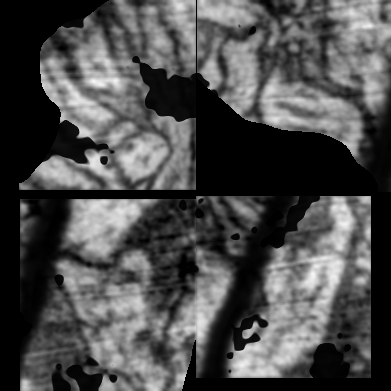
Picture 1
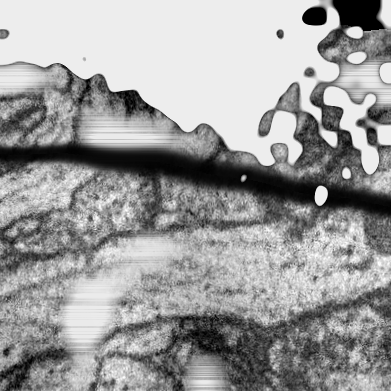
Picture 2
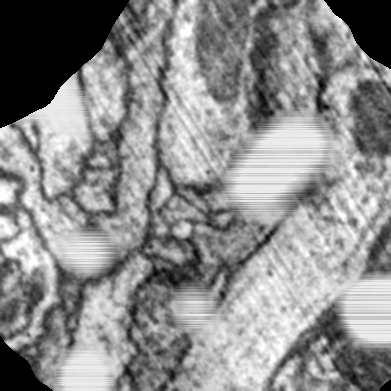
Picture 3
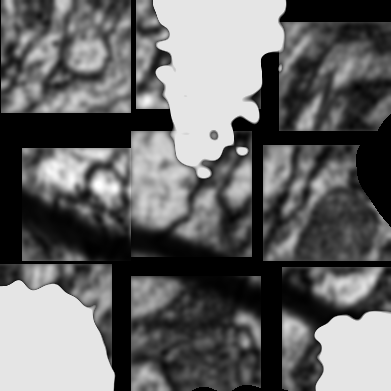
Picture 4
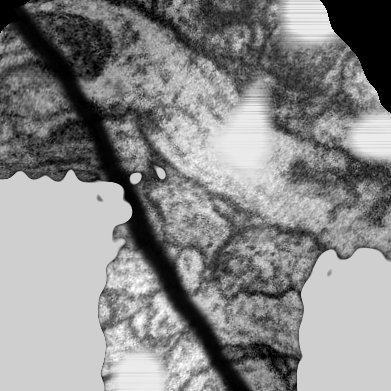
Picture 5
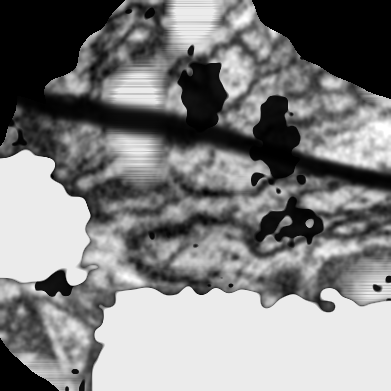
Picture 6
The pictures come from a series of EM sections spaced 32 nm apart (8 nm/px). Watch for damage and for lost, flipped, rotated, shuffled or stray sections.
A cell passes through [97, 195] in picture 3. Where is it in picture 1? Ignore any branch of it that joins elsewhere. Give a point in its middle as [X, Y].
[146, 154]

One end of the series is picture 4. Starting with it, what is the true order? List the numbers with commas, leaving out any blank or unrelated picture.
4, 6, 1, 5, 2, 3

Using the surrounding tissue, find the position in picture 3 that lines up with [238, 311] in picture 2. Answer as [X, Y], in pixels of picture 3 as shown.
[323, 299]

